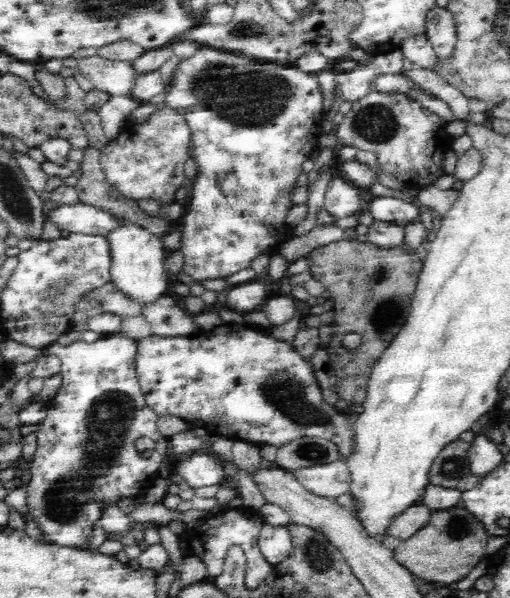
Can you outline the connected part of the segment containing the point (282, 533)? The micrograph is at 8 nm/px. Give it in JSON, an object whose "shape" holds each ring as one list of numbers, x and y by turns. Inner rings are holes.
{"shape":[[265,523,257,540,262,556,272,566,282,562,293,551,293,541,287,525,272,526]]}

